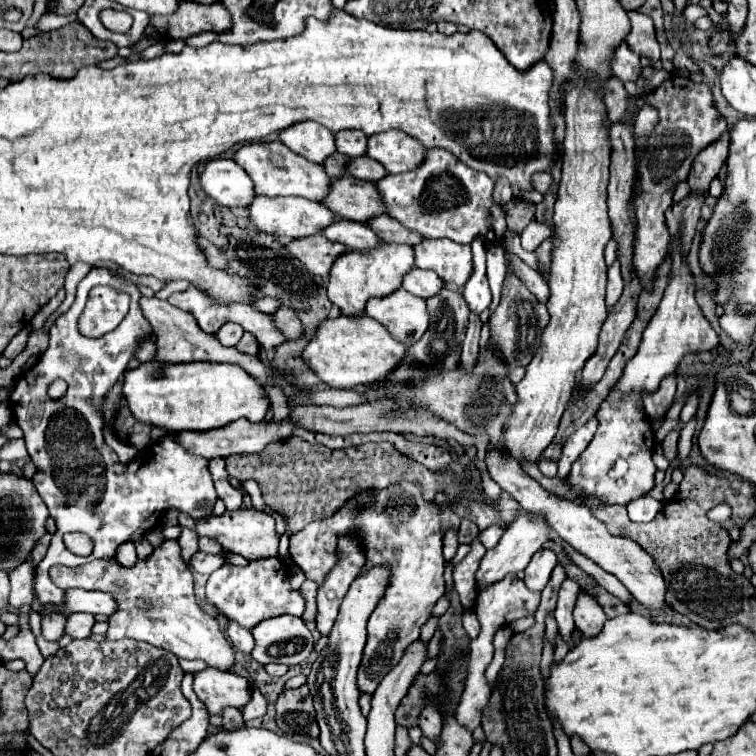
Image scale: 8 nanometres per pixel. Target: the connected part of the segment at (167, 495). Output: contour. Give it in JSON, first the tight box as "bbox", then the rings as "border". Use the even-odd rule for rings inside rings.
{"bbox":[8,268,216,604],"border":[[[92,268],[86,278],[80,280],[76,300],[70,310],[62,314],[50,328],[50,344],[46,352],[40,354],[40,360],[32,368],[22,372],[8,400],[14,420],[24,432],[28,456],[38,468],[32,484],[48,506],[58,528],[44,560],[36,568],[34,590],[40,604],[62,600],[62,590],[56,590],[48,576],[50,566],[82,566],[96,558],[114,558],[116,548],[122,542],[128,542],[136,530],[152,530],[166,510],[176,508],[198,520],[210,514],[200,510],[198,502],[216,502],[208,460],[188,452],[170,432],[160,440],[158,446],[154,444],[152,448],[142,450],[128,464],[120,464],[114,450],[104,442],[102,404],[108,390],[118,382],[140,344],[144,340],[156,342],[152,326],[138,308],[138,296],[141,293],[132,282],[112,276],[106,268]],[[100,284],[118,292],[126,292],[130,296],[130,310],[110,334],[86,338],[78,330],[78,318],[84,310],[88,292]],[[58,378],[68,384],[68,390],[62,398],[54,400],[48,396],[48,386]],[[66,532],[88,534],[94,542],[92,554],[72,554],[62,542]]]}

